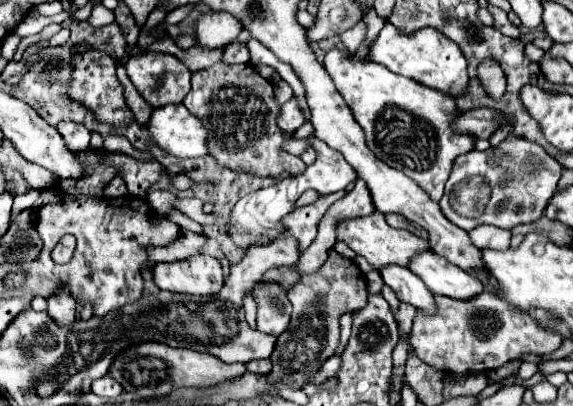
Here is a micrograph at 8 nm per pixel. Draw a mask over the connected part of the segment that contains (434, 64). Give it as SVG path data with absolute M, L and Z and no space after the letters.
M386 21L382 31L370 45L368 55L374 63L380 63L398 75L416 79L418 83L424 83L424 85L444 91L448 95L462 93L468 83L466 59L464 59L460 47L434 27L424 27L424 29L418 29L418 31L406 35L400 29L396 29L392 23Z

